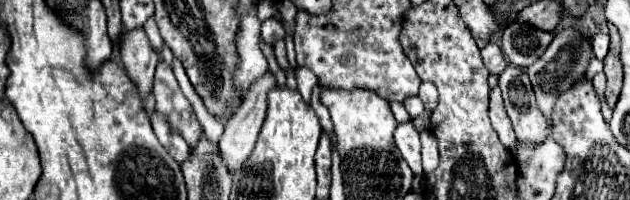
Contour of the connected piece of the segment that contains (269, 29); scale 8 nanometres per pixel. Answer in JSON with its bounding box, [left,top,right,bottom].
[262,17,286,45]

